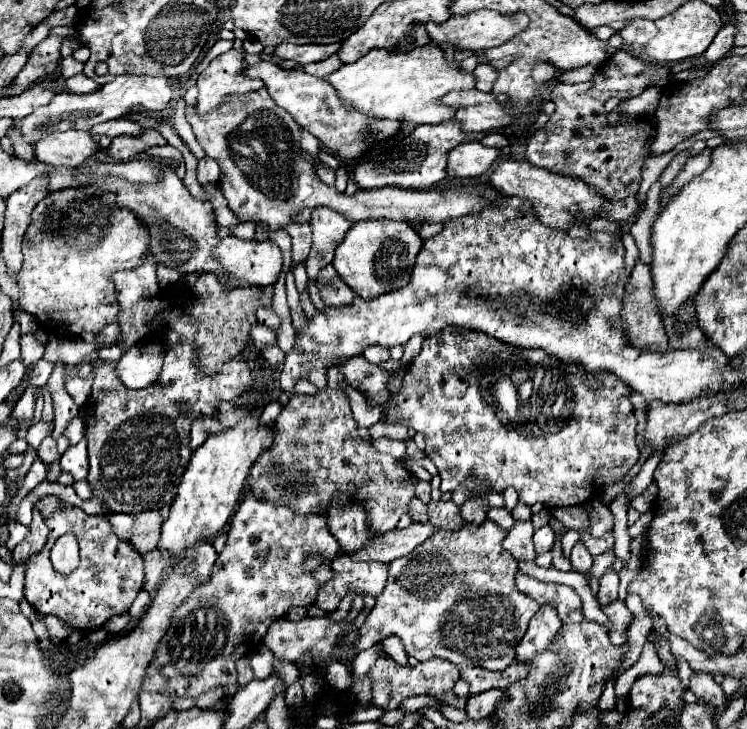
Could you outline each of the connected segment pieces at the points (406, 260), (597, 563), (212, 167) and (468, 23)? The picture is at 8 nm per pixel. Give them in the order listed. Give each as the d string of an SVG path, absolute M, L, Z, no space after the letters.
M362 220L354 222L348 236L342 240L342 244L338 244L332 264L340 274L340 278L354 290L356 296L370 300L406 286L422 246L424 240L420 238L420 234L404 222Z
M608 550L606 554L600 554L600 556L596 556L594 558L594 564L592 564L592 578L600 578L608 568L610 568L610 564L614 564L614 560L616 560L616 556L614 556L614 550Z
M202 158L198 162L198 182L218 182L218 176L220 176L220 166L216 164L216 160L212 158Z
M476 10L476 12L470 12L468 16L450 16L450 18L448 18L446 22L442 22L442 24L428 22L428 24L426 24L426 30L428 30L430 38L432 38L436 44L450 42L450 44L454 44L454 46L458 46L458 48L478 52L478 50L486 50L486 48L500 46L500 44L508 42L508 40L514 38L518 32L522 32L526 26L528 26L528 16L524 16L524 14L504 16L504 14L496 12L496 10Z

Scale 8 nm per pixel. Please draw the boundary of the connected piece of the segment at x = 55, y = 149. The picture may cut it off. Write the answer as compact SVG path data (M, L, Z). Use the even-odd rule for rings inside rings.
M80 130L54 132L36 144L36 156L40 162L62 164L72 168L80 166L84 160L92 158L100 150L100 144L94 142L88 132Z

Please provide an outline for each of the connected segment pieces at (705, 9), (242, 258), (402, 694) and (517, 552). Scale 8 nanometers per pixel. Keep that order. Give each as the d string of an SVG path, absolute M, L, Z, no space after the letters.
M686 2L680 8L676 8L674 12L656 20L654 24L658 26L658 34L644 46L644 56L656 64L668 64L668 62L678 62L678 60L700 56L714 40L716 32L720 30L722 20L720 20L718 10L710 8L708 4Z
M230 236L230 238L220 240L220 244L214 248L214 256L222 262L222 266L228 272L228 280L222 282L228 288L252 286L252 284L272 286L278 280L278 276L284 268L284 258L280 254L280 248L270 240L266 240L266 242L248 242L248 240L240 240L240 238Z
M380 656L374 662L374 666L370 668L370 676L372 676L372 704L376 704L382 710L394 710L394 708L398 708L398 704L404 698L418 696L418 694L432 696L432 698L442 700L442 702L446 702L458 710L464 710L464 706L468 702L468 698L456 696L452 690L456 680L460 678L460 672L448 660L426 660L426 662L418 662L416 666L398 666L390 658Z
M516 522L516 526L504 538L504 550L510 552L516 560L534 560L534 544L532 544L532 522Z

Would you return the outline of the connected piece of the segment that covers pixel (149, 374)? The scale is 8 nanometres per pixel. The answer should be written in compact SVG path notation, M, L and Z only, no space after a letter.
M136 344L116 364L120 382L132 390L146 388L160 376L164 348L160 344Z

